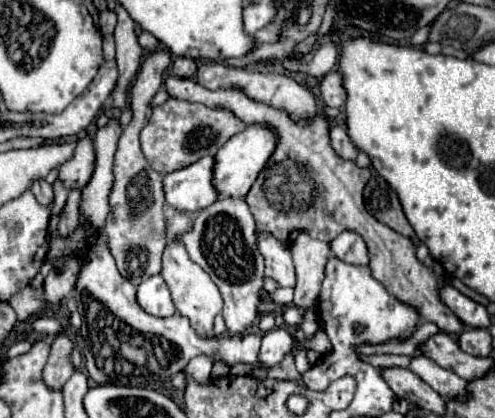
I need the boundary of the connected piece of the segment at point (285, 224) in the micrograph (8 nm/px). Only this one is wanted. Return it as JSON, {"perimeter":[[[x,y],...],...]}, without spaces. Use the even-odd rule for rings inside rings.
{"perimeter":[[[169,75],[165,79],[165,89],[175,99],[203,103],[211,109],[227,109],[235,113],[235,117],[239,117],[245,125],[259,123],[275,131],[275,153],[269,157],[267,165],[245,197],[255,217],[257,229],[263,229],[263,233],[271,233],[283,245],[291,245],[291,241],[295,241],[299,233],[315,235],[317,239],[327,243],[331,243],[341,231],[347,229],[359,233],[369,245],[369,269],[373,277],[381,281],[393,297],[409,307],[415,307],[423,323],[435,323],[443,333],[449,335],[463,333],[463,321],[459,321],[459,317],[455,317],[455,313],[445,303],[441,303],[437,295],[439,281],[431,269],[417,261],[411,239],[395,233],[391,227],[379,223],[367,213],[363,203],[363,189],[371,179],[371,171],[359,169],[355,161],[345,161],[335,155],[329,145],[329,121],[323,115],[317,115],[309,125],[299,127],[287,117],[285,111],[251,101],[239,89],[211,91],[199,85],[195,79],[181,79],[177,75]]]}

